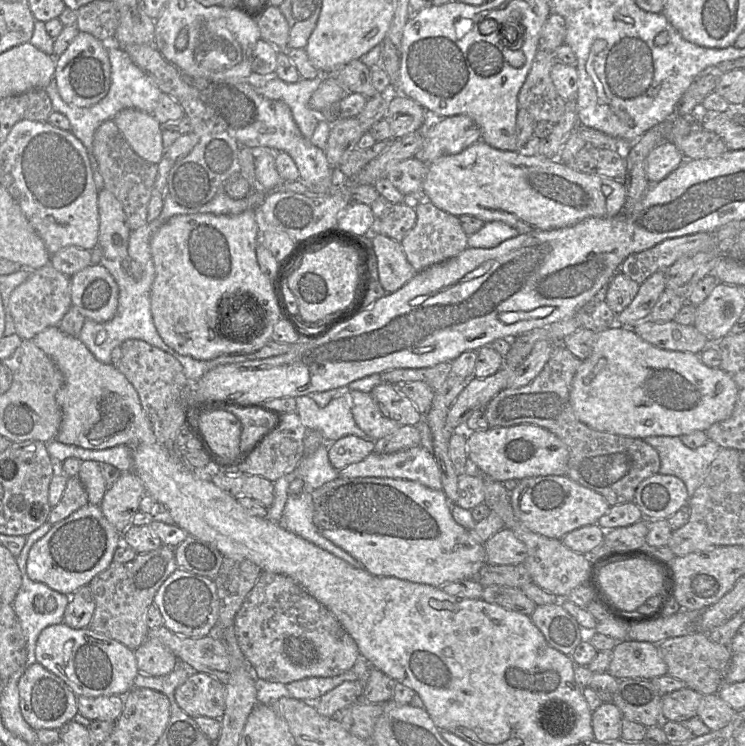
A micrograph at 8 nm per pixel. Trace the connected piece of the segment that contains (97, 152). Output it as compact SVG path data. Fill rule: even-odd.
M113 120L103 122L95 131L93 154L103 179L103 187L112 192L122 204L130 230L138 230L148 223L147 206L157 177L157 164L152 164L137 155Z

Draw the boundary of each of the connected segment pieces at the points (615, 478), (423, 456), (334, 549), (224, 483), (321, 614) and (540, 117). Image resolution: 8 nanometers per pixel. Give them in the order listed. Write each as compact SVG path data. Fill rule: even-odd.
M556 345L542 371L529 384L506 388L488 402L484 408L486 420L489 427L534 424L550 431L569 449L566 476L602 495L610 507L633 502L639 484L659 473L659 454L643 439L597 431L577 419L570 403L570 391L581 363L563 345Z
M421 445L391 454L372 452L363 460L341 469L338 477L407 479L435 490L443 489L437 461L432 452Z
M303 491L298 495L289 495L278 523L284 529L330 552L351 566L363 568L356 558L319 533L313 522L313 515L312 492Z
M220 471L211 481L234 497L250 497L269 507L274 500L274 482L259 476Z
M262 571L234 620L238 644L256 678L283 685L309 677L333 677L353 668L360 656L354 639L337 618L292 578Z
M538 49L528 75L518 93L518 108L525 109L537 123L559 122L566 102L557 93L550 77L555 54Z

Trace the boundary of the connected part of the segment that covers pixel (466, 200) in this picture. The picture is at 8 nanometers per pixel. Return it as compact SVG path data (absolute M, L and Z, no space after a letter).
M480 140L458 154L442 156L429 163L421 197L457 217L471 215L484 223L501 221L525 234L569 227L591 217L614 217L624 208L626 188L620 179L579 172L558 159L498 150Z

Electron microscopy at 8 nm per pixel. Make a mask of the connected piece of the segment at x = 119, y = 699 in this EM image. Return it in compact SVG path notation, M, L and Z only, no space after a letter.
M78 696L78 713L91 721L115 722L123 709L123 696Z

